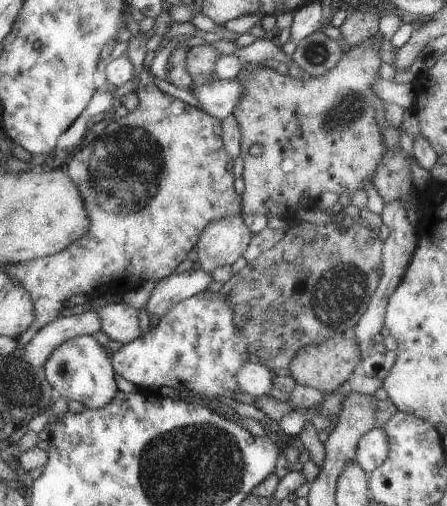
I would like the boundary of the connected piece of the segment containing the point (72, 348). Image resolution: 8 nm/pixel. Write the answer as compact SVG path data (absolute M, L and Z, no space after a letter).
M90 335L70 337L62 341L44 361L44 376L51 386L54 397L62 397L67 401L76 400L86 409L99 409L108 404L118 388L114 381L109 353L106 348L96 342Z

